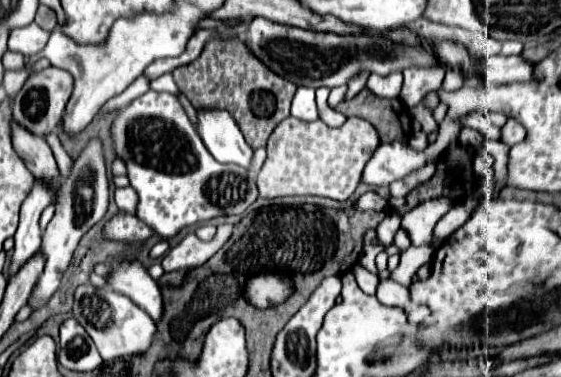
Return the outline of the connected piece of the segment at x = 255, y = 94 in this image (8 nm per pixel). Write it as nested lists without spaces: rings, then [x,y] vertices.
[[[239,38],[211,40],[195,62],[173,70],[173,78],[195,110],[227,110],[251,148],[267,144],[267,138],[275,126],[289,116],[289,104],[297,92],[295,84],[275,76],[265,64],[259,64],[259,60],[247,52],[247,46]]]

